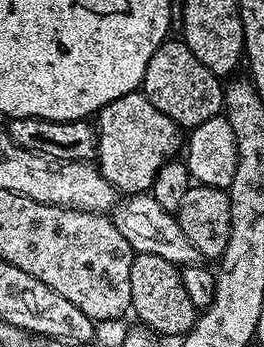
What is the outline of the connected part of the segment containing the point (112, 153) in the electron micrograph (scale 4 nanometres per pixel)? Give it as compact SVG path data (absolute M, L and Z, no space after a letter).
M141 90L116 97L116 101L104 105L96 116L96 130L98 171L126 197L147 194L154 186L156 173L160 173L162 166L177 156L174 155L177 151L179 154L184 143L178 124L164 117L164 113L160 113Z

